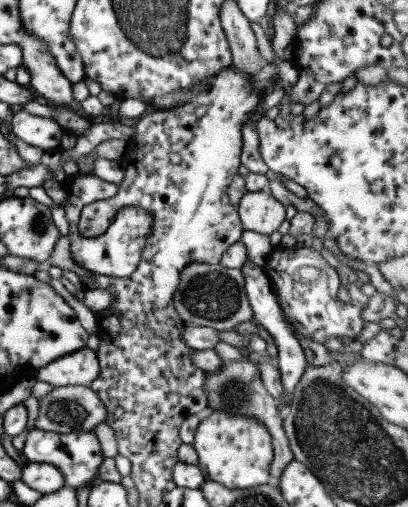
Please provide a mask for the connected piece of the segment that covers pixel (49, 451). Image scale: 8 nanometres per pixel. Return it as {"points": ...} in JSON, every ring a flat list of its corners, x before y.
{"points":[[32,429,25,432,25,443,19,451,28,463,51,464,63,475,63,485,69,489,83,489,88,486,98,469,103,463,104,457,93,431,58,434]]}

